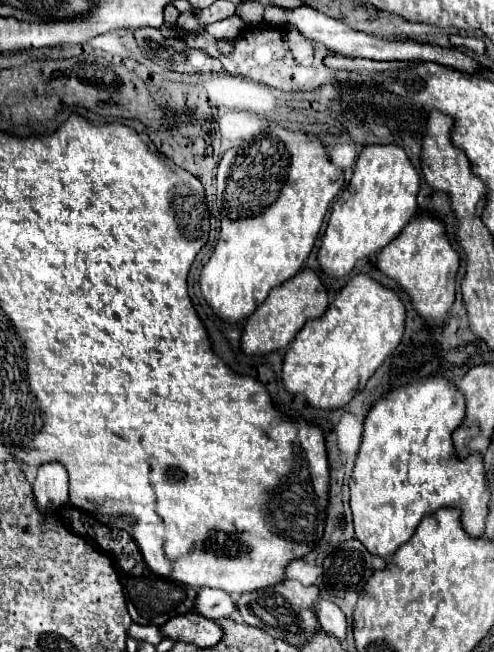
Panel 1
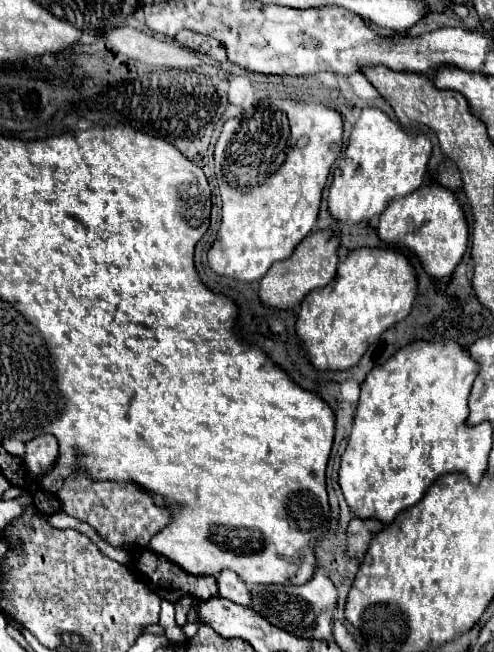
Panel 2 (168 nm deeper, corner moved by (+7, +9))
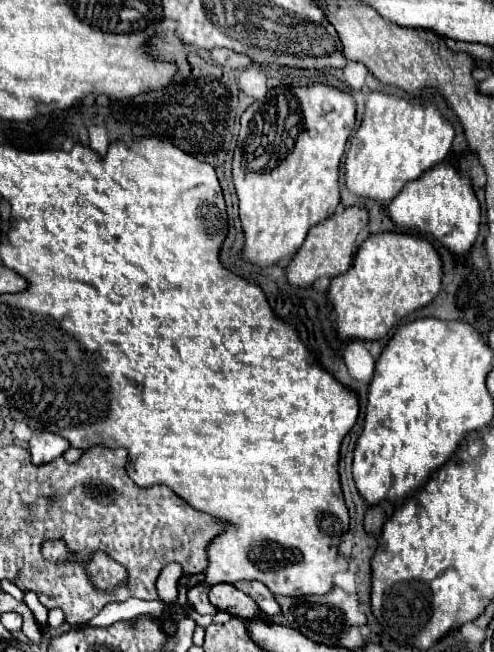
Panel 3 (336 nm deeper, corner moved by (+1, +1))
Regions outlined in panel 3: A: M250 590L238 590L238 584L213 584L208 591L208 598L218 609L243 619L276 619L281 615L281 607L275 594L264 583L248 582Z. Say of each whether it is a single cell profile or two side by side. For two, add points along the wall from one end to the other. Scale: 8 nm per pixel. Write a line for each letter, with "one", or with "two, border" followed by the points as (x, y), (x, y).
A: two, border (246, 590), (246, 594), (269, 617)

